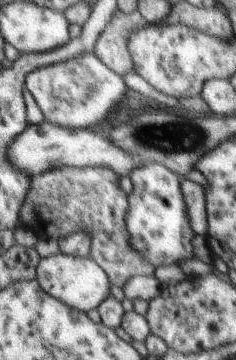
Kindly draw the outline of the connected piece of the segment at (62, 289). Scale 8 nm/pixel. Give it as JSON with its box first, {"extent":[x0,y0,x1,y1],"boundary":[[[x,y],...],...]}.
{"extent":[37,253,112,312],"boundary":[[[63,253],[49,258],[41,258],[41,264],[37,270],[38,281],[44,286],[52,296],[69,304],[72,308],[80,309],[84,312],[99,309],[105,300],[109,300],[109,294],[112,294],[112,284],[109,281],[109,274],[105,268],[101,267],[91,257],[82,258]]]}

